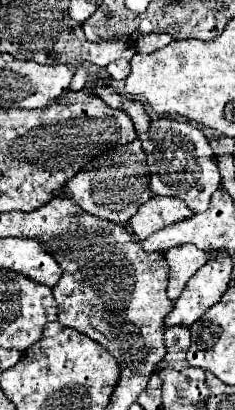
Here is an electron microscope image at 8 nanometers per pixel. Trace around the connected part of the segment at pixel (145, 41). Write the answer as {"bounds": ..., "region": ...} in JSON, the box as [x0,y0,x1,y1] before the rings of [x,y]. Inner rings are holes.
{"bounds":[136,33,172,53],"region":[[[168,33],[140,35],[136,39],[136,51],[138,53],[154,53],[154,51],[166,47],[170,41],[172,41],[172,37]]]}

